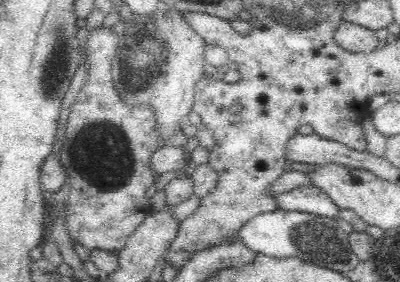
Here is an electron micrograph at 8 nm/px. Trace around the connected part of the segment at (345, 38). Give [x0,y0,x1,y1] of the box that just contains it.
[332,18,379,52]

